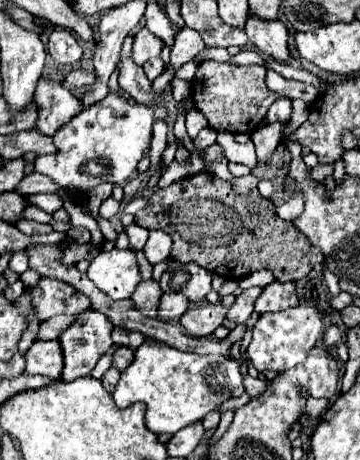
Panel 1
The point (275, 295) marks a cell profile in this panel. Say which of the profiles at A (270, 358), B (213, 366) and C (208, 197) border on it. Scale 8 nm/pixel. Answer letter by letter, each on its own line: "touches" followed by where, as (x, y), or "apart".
A: touches (280, 310)
B: apart
C: touches (284, 281)

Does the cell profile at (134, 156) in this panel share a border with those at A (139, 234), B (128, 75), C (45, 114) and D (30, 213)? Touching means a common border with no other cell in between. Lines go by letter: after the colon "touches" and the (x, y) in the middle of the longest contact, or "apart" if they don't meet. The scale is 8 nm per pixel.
A: apart
B: touches (155, 96)
C: touches (67, 121)
D: apart

